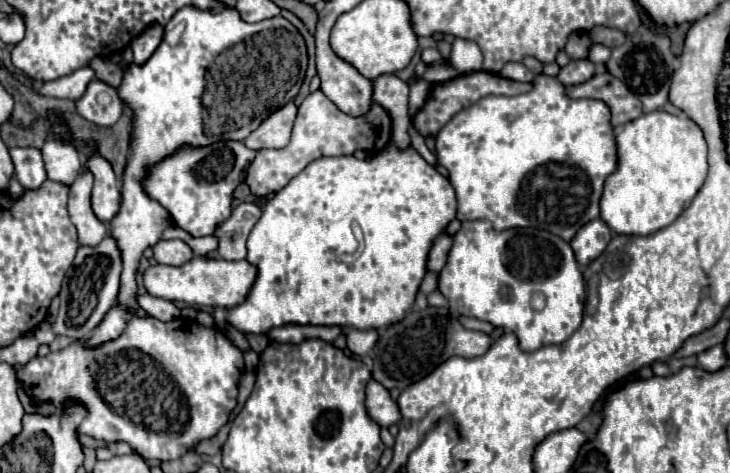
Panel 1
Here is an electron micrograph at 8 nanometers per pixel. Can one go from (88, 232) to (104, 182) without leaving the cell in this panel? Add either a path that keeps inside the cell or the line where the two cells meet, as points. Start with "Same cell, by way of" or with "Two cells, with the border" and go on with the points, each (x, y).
Two cells, with the border (85, 165), (91, 170), (94, 177), (91, 195), (93, 211), (97, 219), (109, 227)

